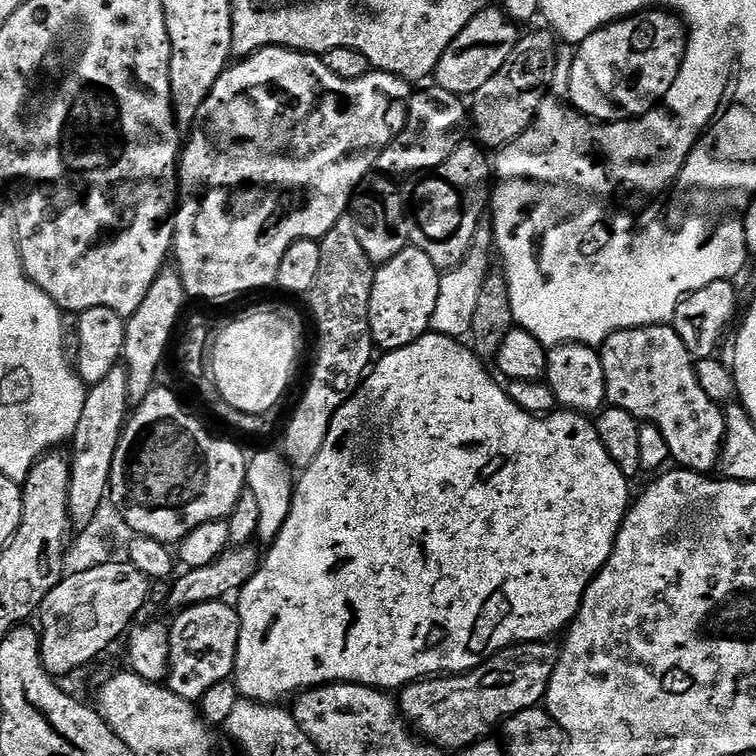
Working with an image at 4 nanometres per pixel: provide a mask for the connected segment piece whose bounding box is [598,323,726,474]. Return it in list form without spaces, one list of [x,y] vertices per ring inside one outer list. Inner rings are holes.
[[[671,323],[642,326],[641,328],[631,328],[630,330],[618,330],[614,334],[610,334],[610,338],[606,338],[604,344],[599,345],[598,351],[602,358],[602,374],[606,374],[607,403],[613,408],[621,408],[630,414],[634,414],[636,419],[643,423],[658,426],[658,430],[662,430],[662,438],[666,438],[666,446],[670,446],[671,459],[673,461],[676,460],[675,463],[679,465],[679,467],[689,468],[692,472],[702,472],[705,474],[715,473],[720,463],[720,452],[724,449],[724,435],[726,434],[724,408],[721,407],[719,403],[712,401],[709,395],[702,390],[696,377],[697,361],[690,354],[690,350],[686,350],[682,338],[678,338],[676,329],[672,327]]]

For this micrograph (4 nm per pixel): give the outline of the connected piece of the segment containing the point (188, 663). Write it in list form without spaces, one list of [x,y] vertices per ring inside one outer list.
[[[215,600],[179,609],[175,616],[176,621],[171,621],[168,630],[170,662],[166,686],[178,698],[199,702],[210,686],[218,686],[236,671],[240,613],[228,602]]]

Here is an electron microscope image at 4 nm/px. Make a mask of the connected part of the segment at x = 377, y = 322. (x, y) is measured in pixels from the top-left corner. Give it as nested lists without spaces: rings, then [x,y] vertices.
[[[411,246],[402,250],[402,254],[396,255],[395,258],[390,258],[390,262],[376,268],[374,286],[370,290],[370,335],[377,349],[393,352],[402,346],[410,346],[418,338],[429,335],[441,275],[441,269],[436,268],[434,262],[430,262],[427,254],[422,254],[422,250]]]

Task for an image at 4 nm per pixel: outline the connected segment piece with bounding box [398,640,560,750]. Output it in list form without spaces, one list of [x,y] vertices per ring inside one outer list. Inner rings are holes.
[[[535,640],[529,644],[511,644],[494,654],[476,668],[459,674],[441,674],[421,678],[407,684],[398,692],[398,711],[405,724],[417,737],[431,742],[441,750],[468,748],[480,743],[489,735],[491,728],[499,729],[505,720],[527,708],[535,708],[548,695],[548,683],[556,669],[560,648],[546,640]]]

